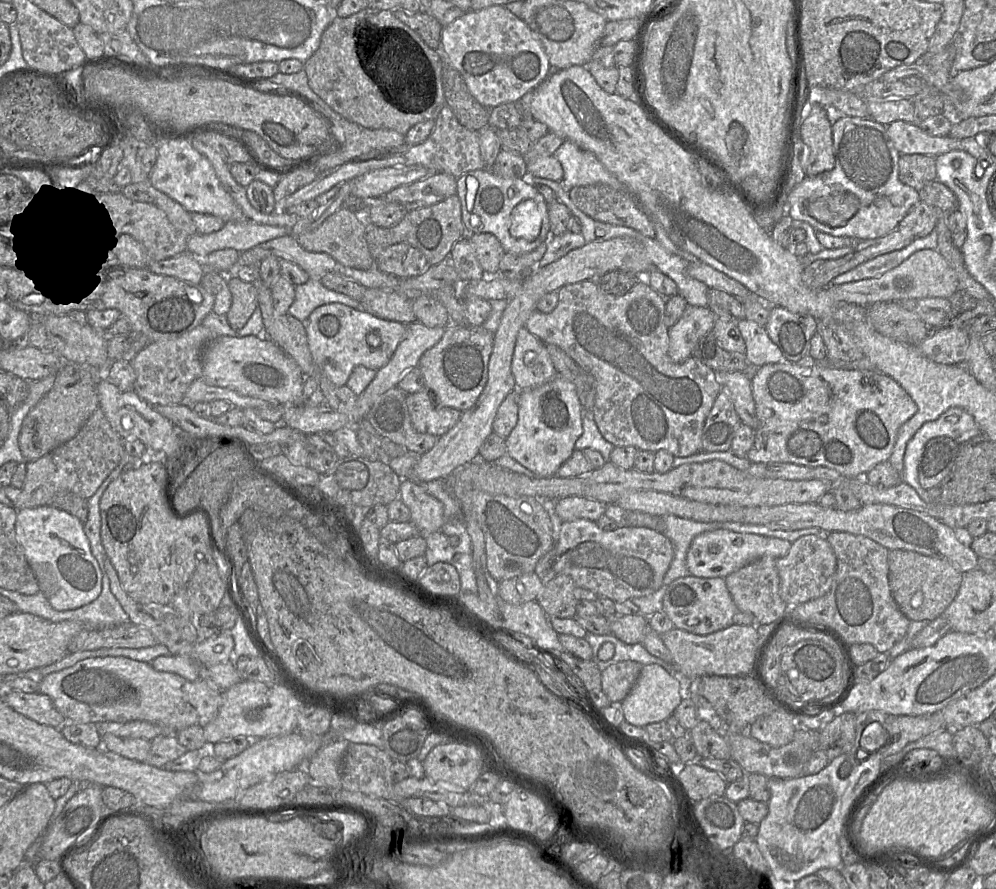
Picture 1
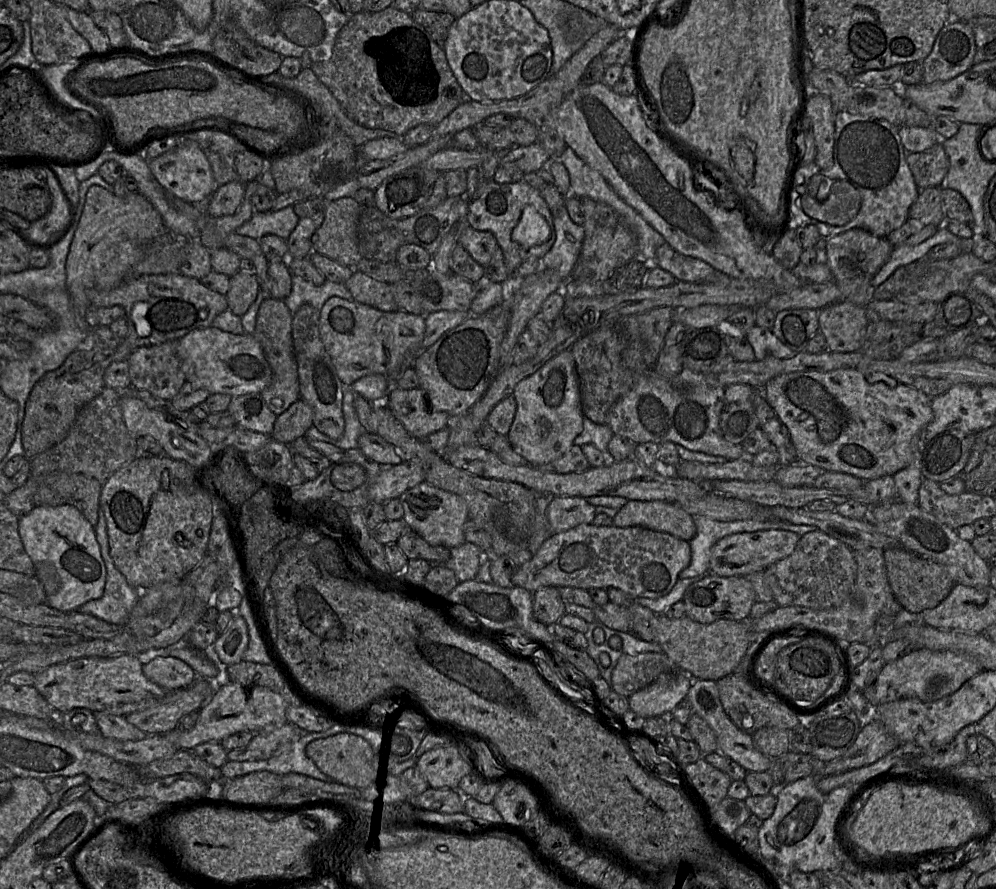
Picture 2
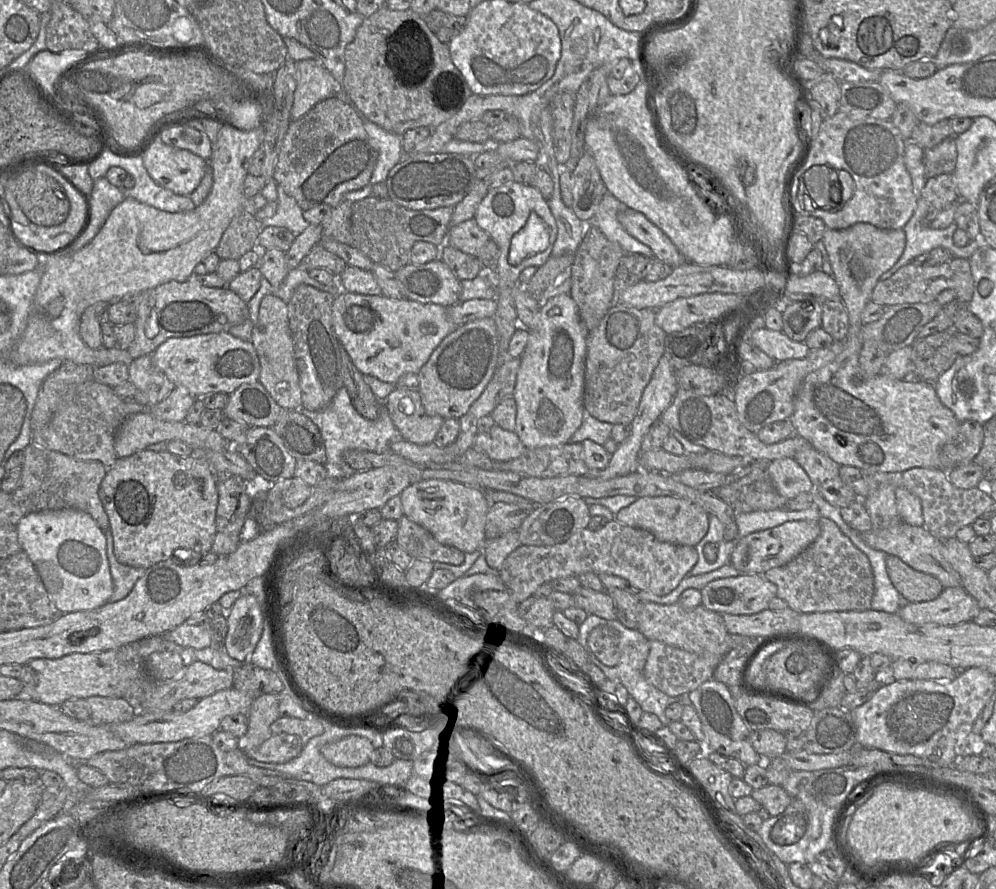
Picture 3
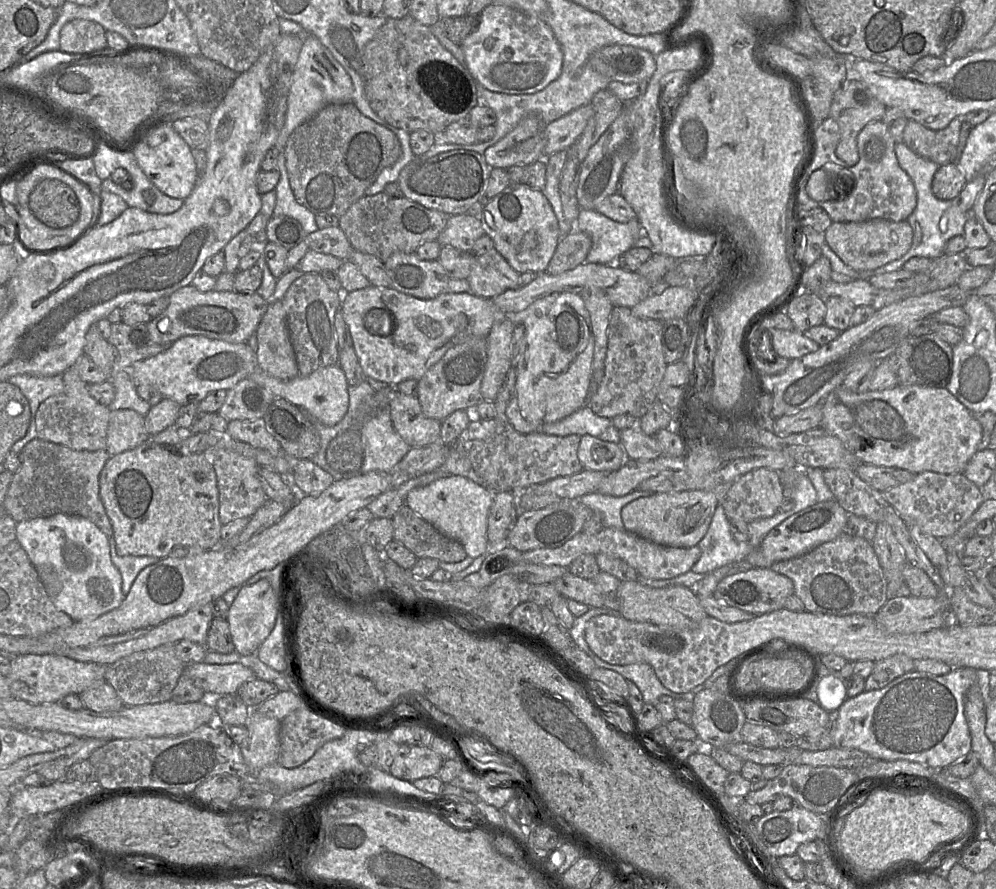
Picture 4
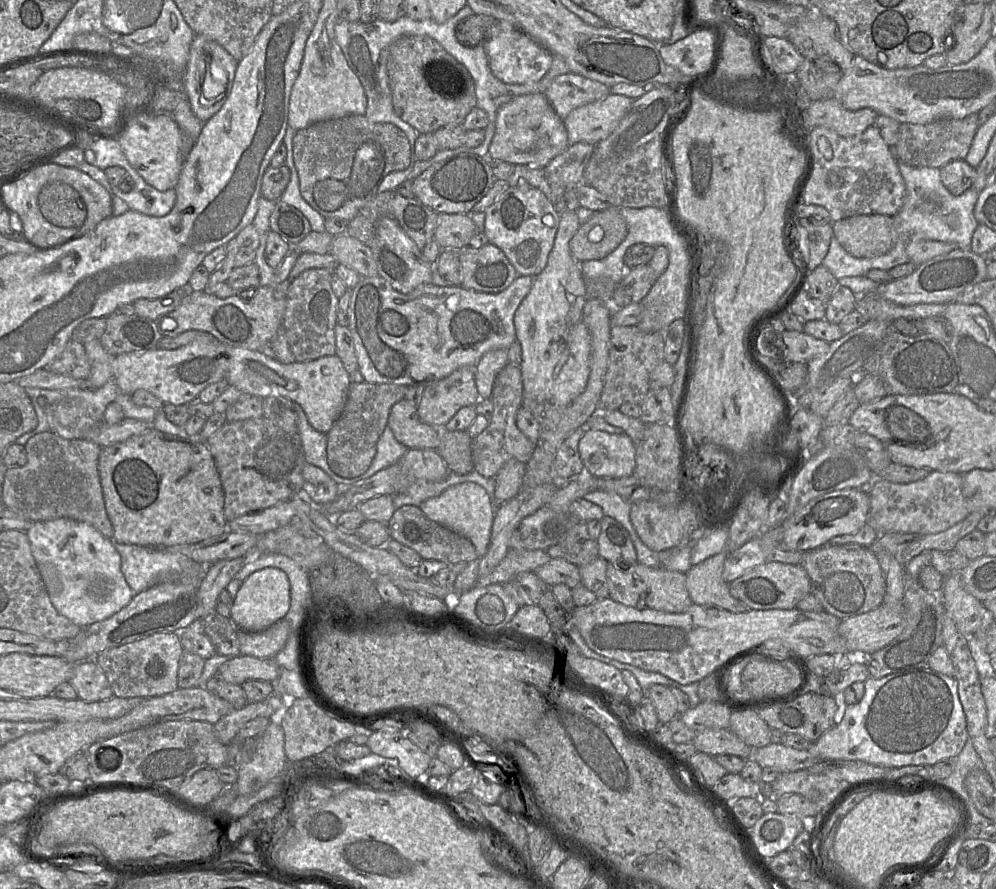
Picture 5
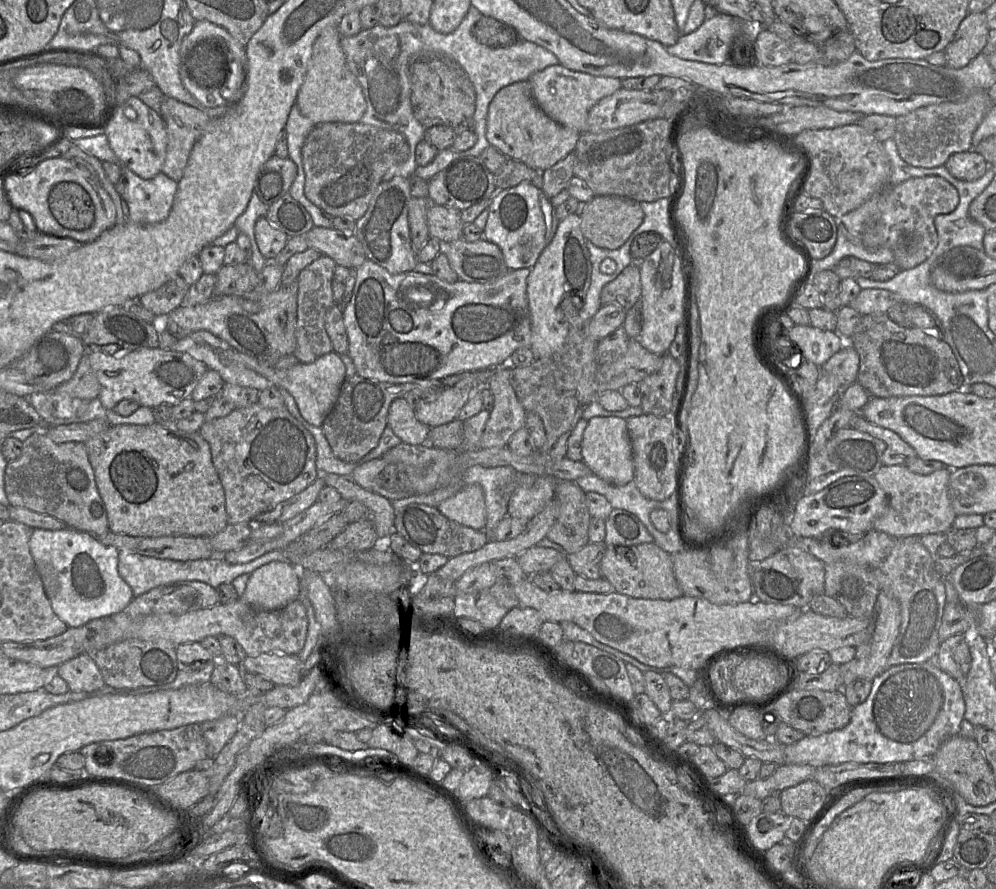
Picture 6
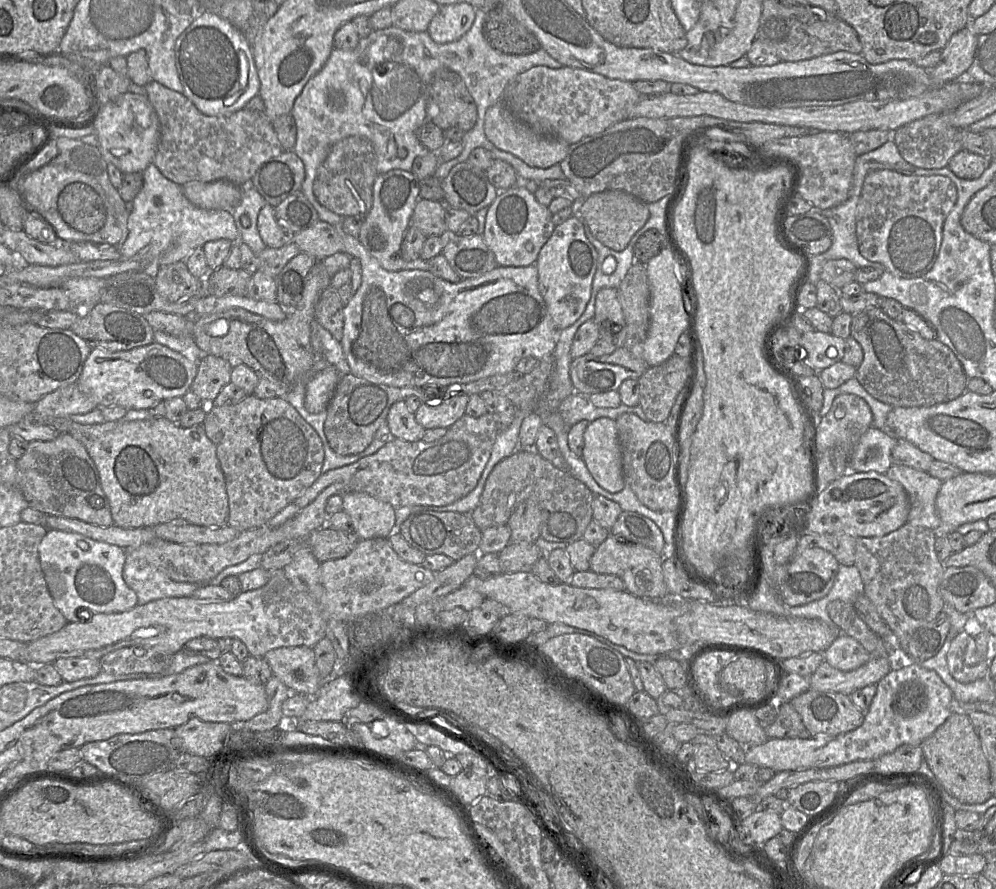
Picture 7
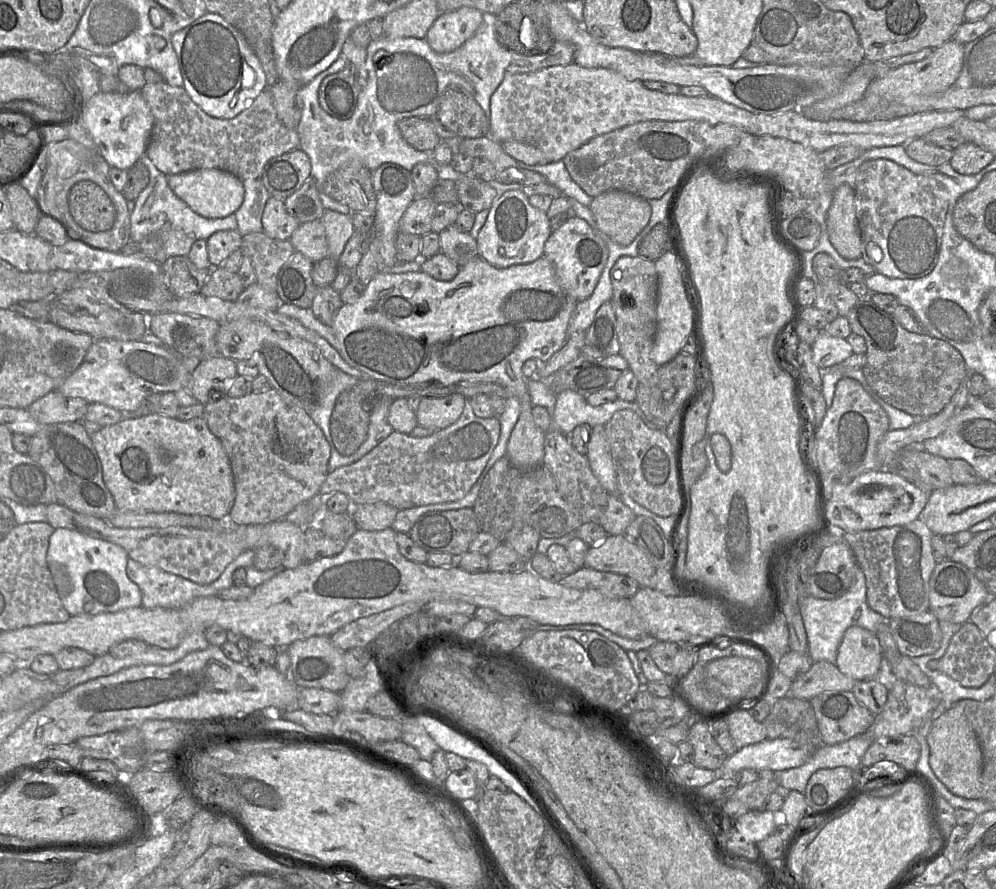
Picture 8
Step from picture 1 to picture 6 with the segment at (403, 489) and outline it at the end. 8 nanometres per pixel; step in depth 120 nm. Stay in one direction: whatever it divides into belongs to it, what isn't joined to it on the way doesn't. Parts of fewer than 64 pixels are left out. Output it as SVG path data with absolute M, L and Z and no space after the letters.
M479 484L462 488L452 497L437 506L438 511L448 519L474 530L484 530L486 508L484 492Z

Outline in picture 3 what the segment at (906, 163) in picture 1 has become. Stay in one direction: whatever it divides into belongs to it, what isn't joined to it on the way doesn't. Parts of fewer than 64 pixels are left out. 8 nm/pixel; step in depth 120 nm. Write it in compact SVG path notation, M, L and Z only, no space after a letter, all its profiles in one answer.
M954 135L932 148L924 149L923 163L927 179L941 174L952 174L956 162L957 147Z

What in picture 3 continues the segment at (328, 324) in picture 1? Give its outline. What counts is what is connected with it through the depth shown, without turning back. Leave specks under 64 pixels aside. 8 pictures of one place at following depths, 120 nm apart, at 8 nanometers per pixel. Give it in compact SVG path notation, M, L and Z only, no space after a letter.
M348 291L335 297L332 321L334 333L356 369L392 384L406 373L418 374L441 341L457 327L448 317L447 307L438 304Z

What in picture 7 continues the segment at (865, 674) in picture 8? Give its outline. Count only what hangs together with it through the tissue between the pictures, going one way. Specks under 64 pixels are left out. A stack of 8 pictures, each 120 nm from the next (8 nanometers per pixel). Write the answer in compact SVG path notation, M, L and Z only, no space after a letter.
M840 634L823 652L823 656L824 661L841 671L857 669L871 658L856 639L845 634Z

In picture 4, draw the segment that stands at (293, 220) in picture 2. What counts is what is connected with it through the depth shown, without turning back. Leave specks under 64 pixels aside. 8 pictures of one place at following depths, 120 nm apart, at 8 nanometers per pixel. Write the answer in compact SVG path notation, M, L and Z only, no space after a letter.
M280 151L278 155L277 170L280 172L280 179L275 187L276 205L272 216L287 215L297 219L306 234L319 230L316 215L295 199L289 183L284 151Z

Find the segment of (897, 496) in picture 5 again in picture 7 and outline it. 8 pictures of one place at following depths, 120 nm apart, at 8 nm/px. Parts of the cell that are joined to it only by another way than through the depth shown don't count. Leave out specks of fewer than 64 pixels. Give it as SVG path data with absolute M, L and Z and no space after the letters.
M891 465L886 476L900 483L907 493L909 513L907 522L941 533L941 520L938 516L935 501L942 481L927 472L902 465Z

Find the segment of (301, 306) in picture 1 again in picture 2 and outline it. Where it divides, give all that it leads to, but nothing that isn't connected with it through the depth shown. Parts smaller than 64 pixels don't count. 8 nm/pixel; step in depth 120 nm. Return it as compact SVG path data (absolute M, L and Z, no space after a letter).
M292 276L291 293L284 299L291 313L295 313L303 304L321 309L331 297L353 300L351 293L342 283L326 280L322 285L314 285L299 276Z

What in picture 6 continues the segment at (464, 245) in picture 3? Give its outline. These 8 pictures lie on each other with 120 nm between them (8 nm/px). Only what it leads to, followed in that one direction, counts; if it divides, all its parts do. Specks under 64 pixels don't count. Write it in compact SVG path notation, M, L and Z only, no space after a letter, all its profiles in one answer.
M431 204L427 219L430 237L437 238L443 244L450 244L462 238L465 224L461 219L461 210Z

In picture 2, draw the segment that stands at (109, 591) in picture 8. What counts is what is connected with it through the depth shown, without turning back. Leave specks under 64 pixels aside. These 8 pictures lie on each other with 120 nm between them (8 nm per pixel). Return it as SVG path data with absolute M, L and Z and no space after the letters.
M73 505L35 506L18 521L25 552L34 564L35 576L46 594L46 603L63 612L100 598L104 593L106 568L94 527Z

